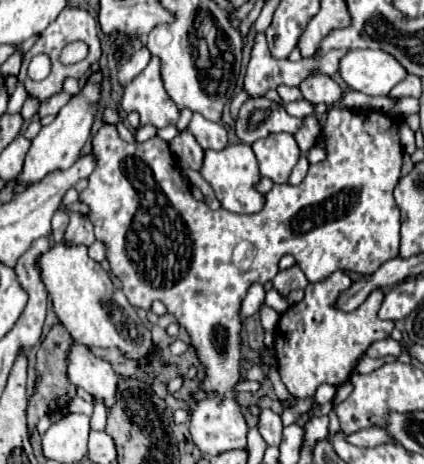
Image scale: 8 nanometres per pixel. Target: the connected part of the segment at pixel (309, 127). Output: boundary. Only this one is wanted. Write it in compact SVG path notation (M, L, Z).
M307 116L307 118L303 120L303 126L299 128L299 132L295 134L295 140L297 140L297 144L299 144L299 148L301 148L303 154L305 154L309 148L315 146L317 136L319 136L319 122L317 122L313 116Z

